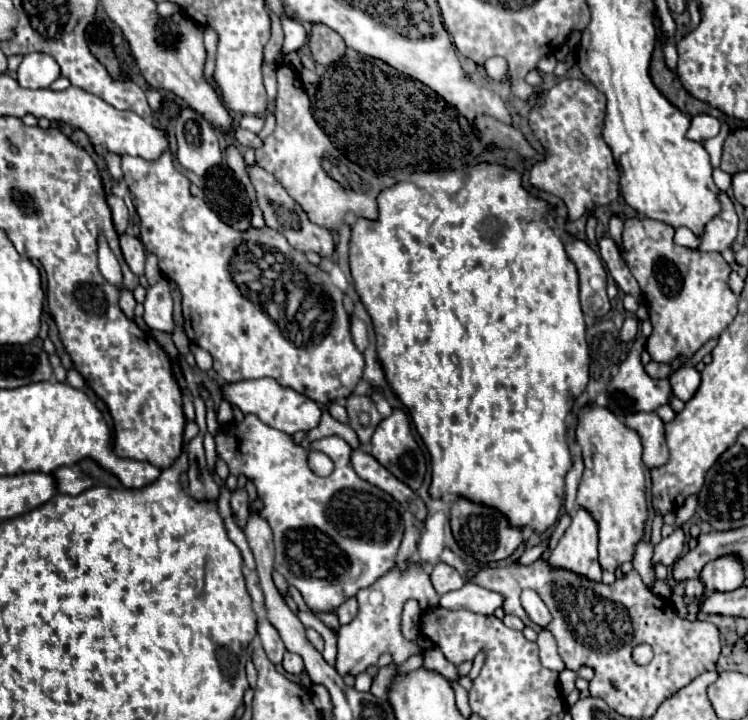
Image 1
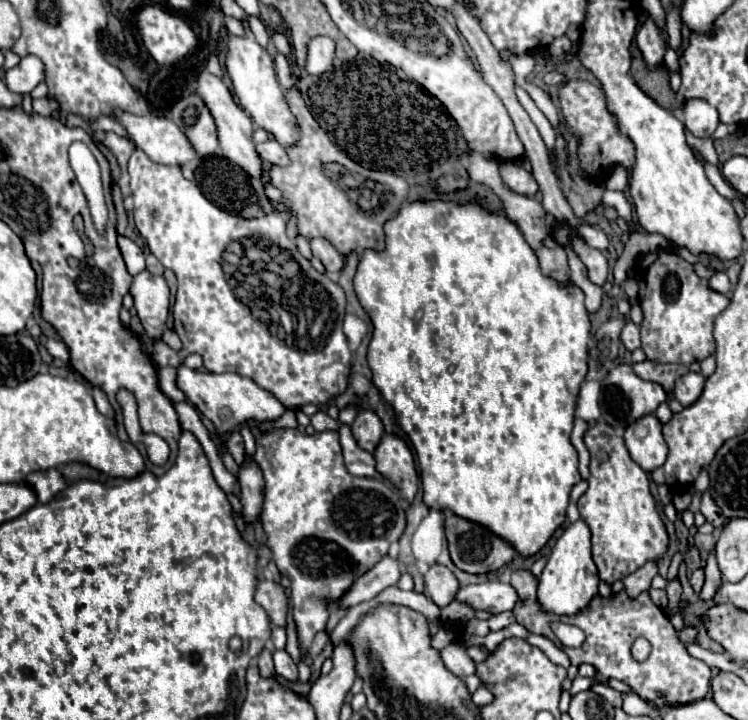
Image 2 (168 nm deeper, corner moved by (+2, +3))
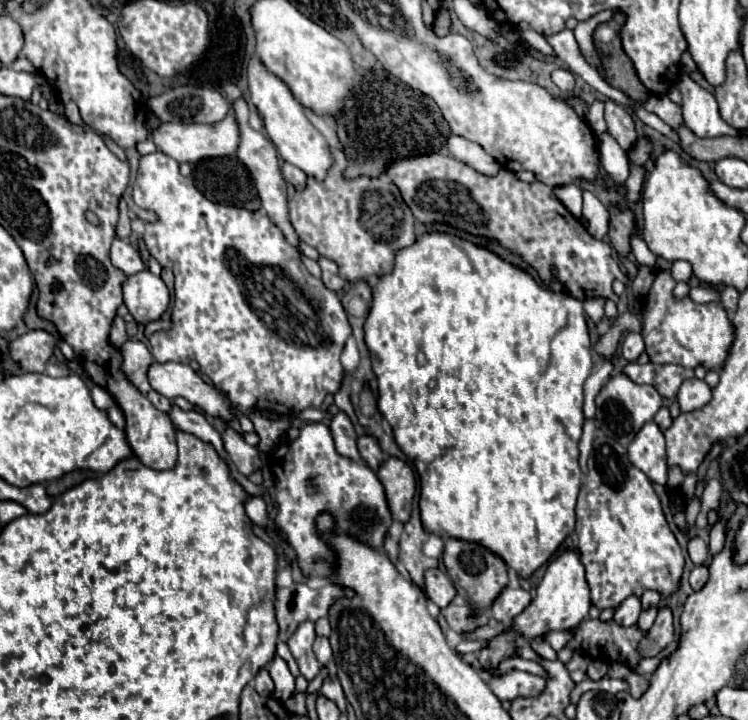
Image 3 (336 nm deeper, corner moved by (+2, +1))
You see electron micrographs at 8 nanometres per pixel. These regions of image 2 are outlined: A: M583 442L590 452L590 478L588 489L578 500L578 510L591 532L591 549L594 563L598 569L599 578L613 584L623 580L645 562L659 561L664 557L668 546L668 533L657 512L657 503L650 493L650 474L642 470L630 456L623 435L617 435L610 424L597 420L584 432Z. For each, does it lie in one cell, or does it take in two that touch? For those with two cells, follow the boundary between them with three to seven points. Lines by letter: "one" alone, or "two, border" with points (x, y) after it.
A: one

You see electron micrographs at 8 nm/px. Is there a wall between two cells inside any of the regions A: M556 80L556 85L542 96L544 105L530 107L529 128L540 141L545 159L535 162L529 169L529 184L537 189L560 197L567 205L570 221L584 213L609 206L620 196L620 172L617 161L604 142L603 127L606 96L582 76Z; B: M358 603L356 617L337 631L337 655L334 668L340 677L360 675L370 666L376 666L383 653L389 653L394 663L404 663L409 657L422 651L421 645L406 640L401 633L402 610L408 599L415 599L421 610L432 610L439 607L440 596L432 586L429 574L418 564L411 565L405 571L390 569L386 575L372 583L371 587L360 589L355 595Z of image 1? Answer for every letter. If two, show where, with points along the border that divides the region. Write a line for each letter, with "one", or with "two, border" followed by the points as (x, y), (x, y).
A: one
B: one

